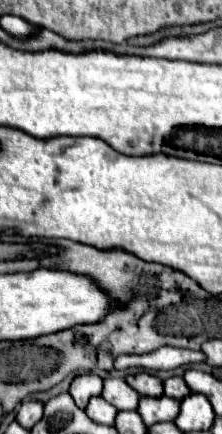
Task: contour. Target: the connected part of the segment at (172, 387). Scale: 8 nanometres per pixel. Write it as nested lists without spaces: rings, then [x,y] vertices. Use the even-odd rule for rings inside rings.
[[[177,376],[167,378],[167,380],[163,382],[163,386],[165,386],[165,396],[171,396],[171,398],[175,398],[175,400],[183,400],[185,396],[191,394],[191,392],[189,392],[189,386],[185,384],[185,380],[183,380],[183,378],[177,378]]]

